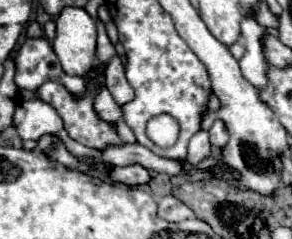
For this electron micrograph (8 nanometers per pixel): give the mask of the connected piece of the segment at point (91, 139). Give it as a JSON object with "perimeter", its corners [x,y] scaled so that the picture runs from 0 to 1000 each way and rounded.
{"perimeter":[[[298,314],[298,372],[298,397],[250,406],[202,339],[161,339],[147,364],[134,364],[127,397],[161,414],[161,431],[202,464],[202,490],[216,498],[243,582],[325,623],[360,615],[366,598],[414,598],[394,548],[366,531],[366,515],[353,515],[312,448],[312,389],[325,381],[312,314]]]}

